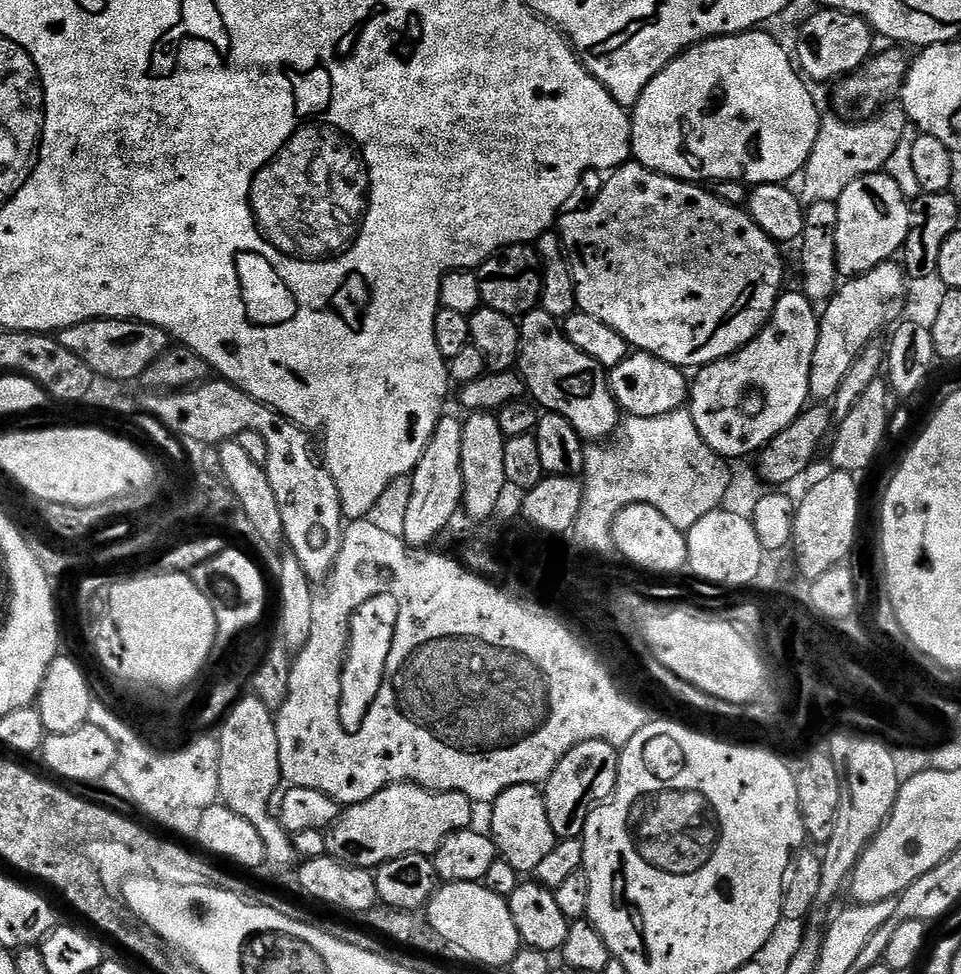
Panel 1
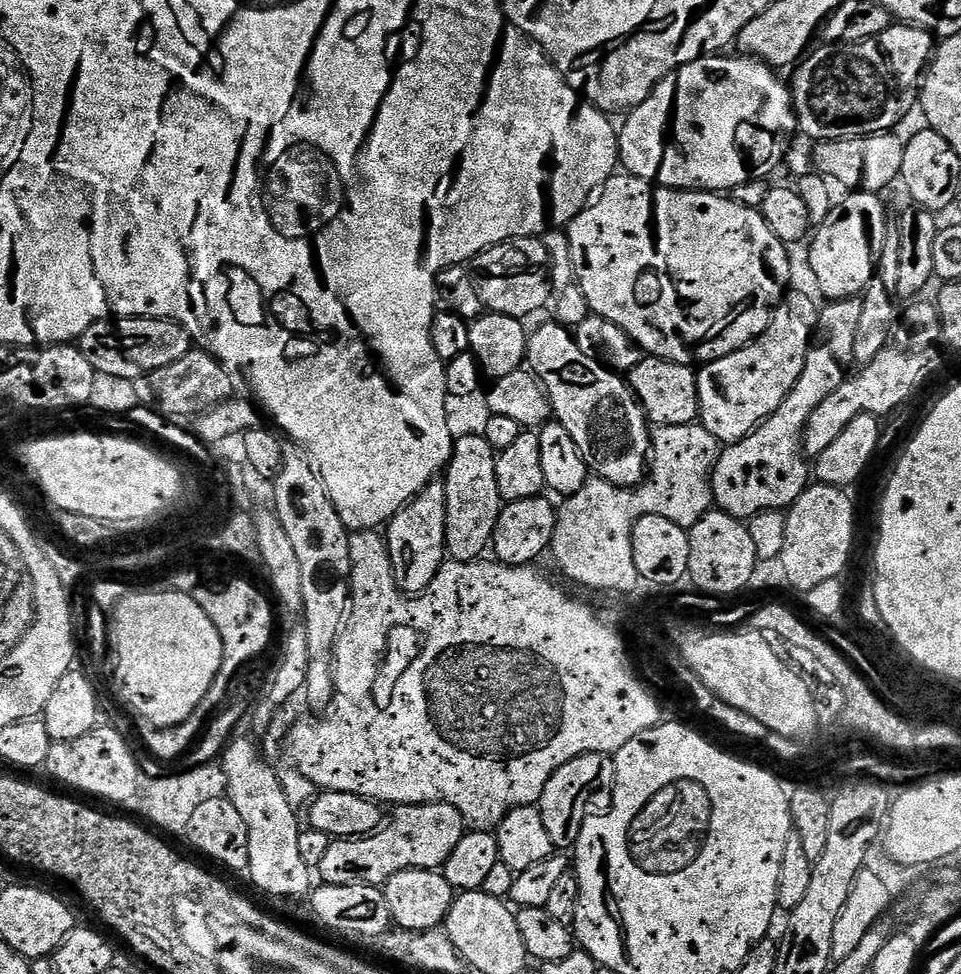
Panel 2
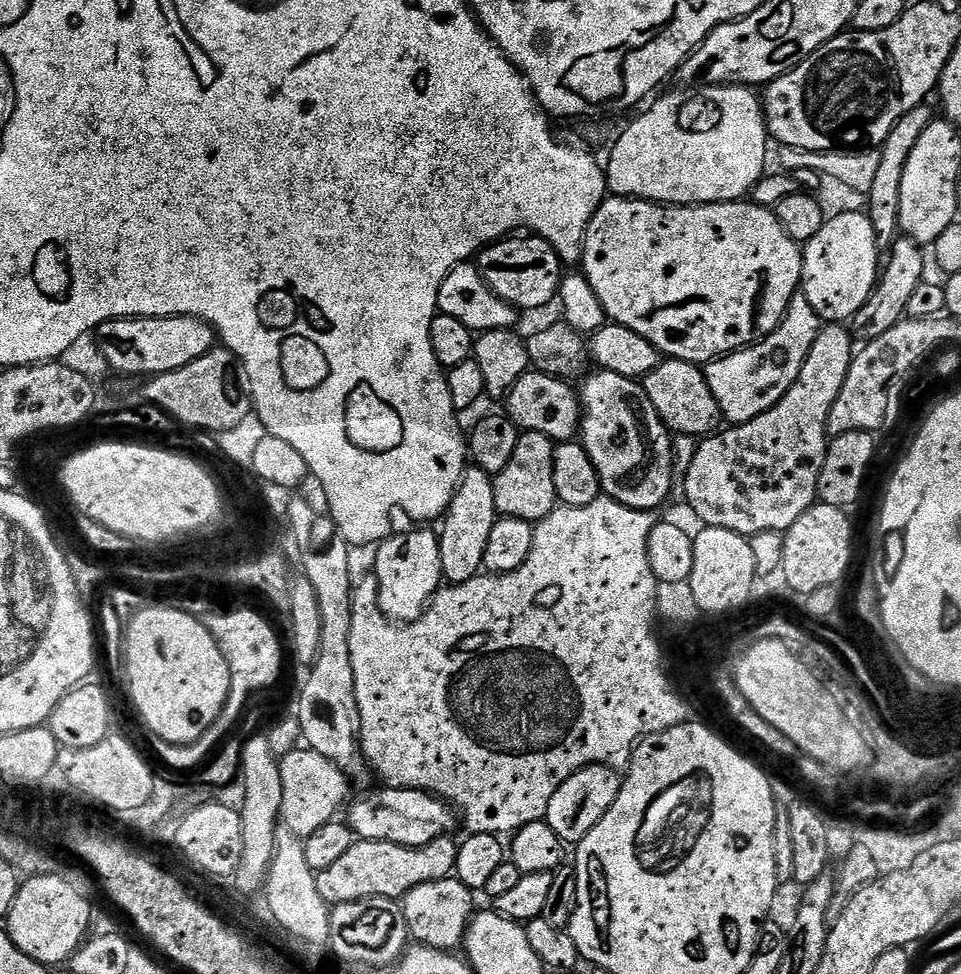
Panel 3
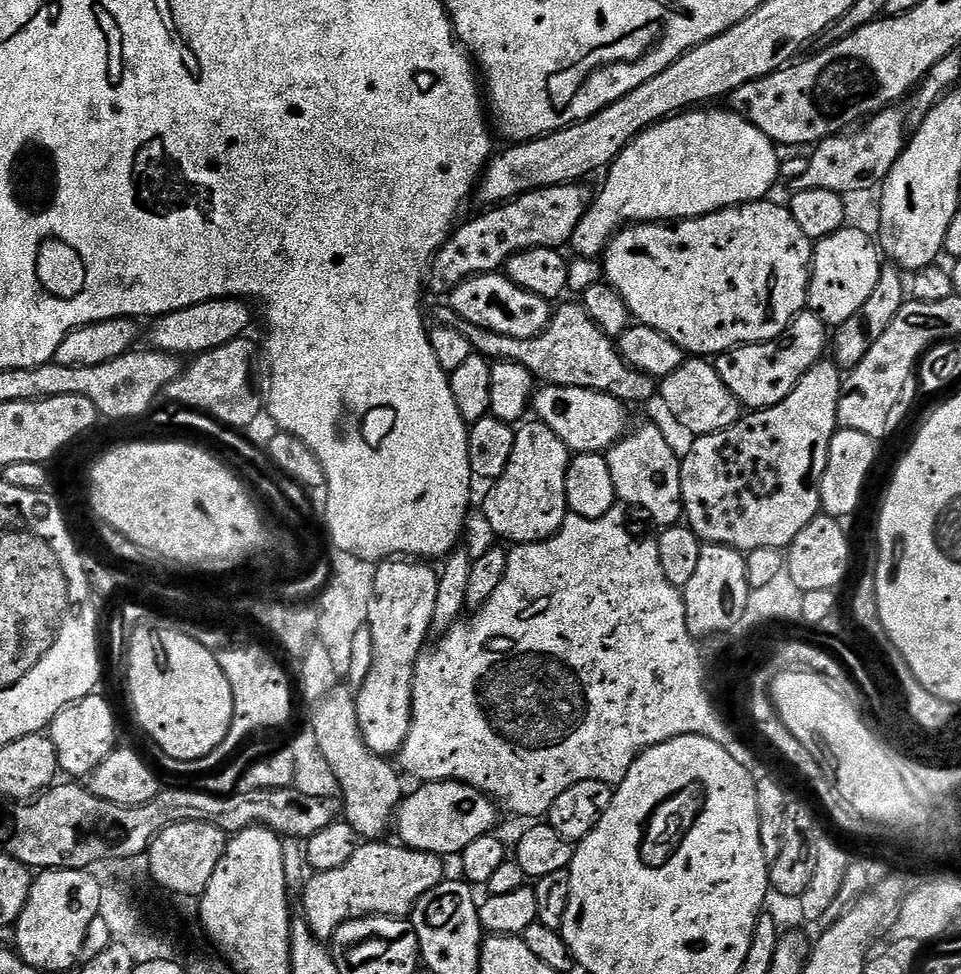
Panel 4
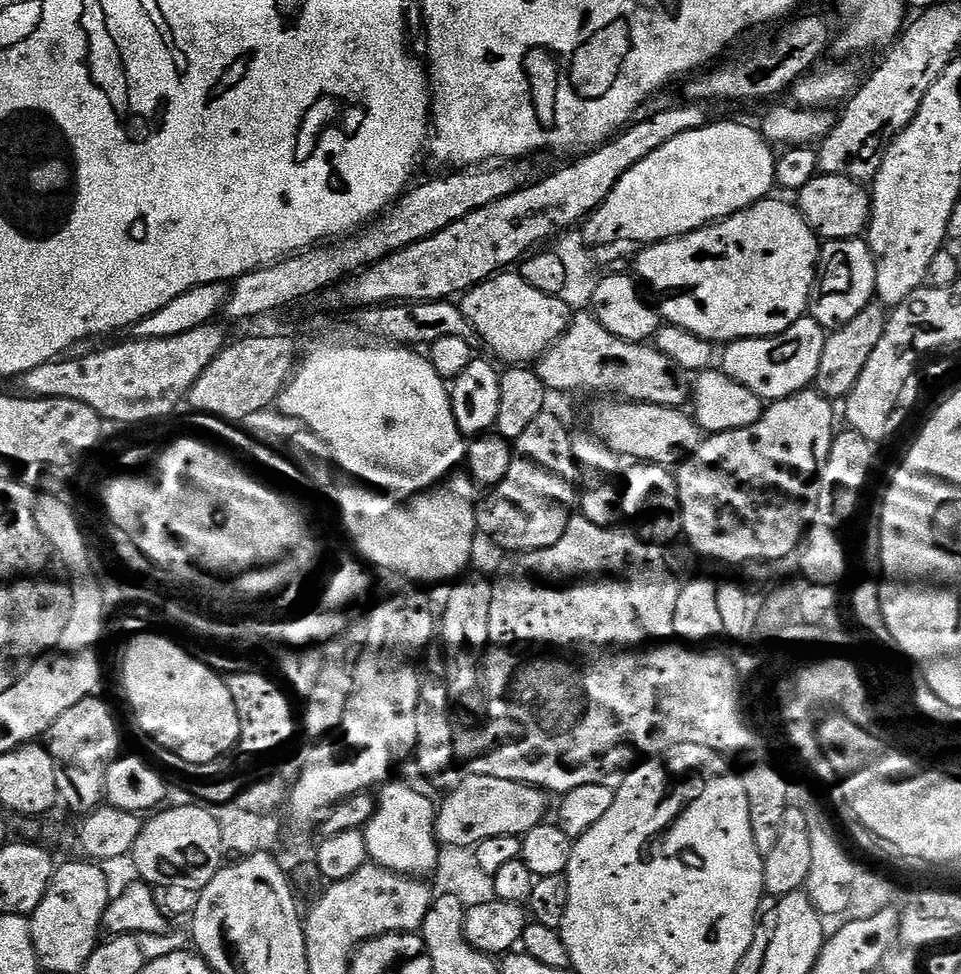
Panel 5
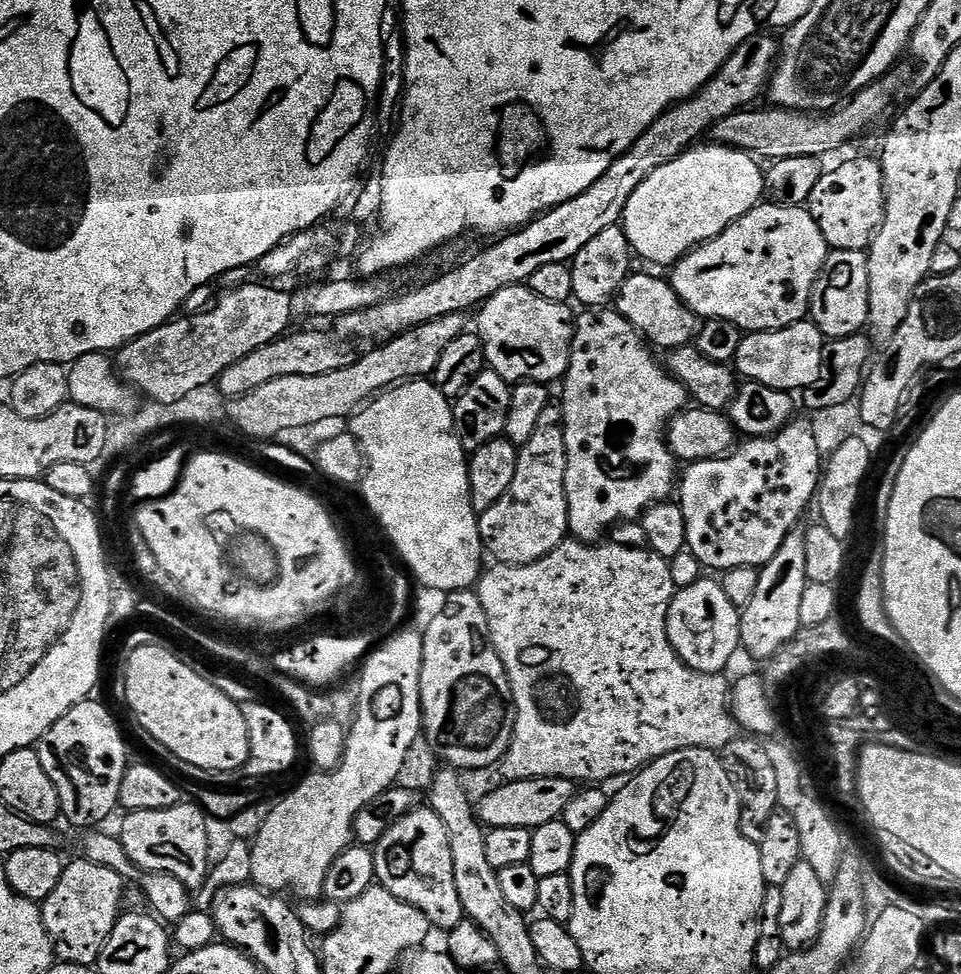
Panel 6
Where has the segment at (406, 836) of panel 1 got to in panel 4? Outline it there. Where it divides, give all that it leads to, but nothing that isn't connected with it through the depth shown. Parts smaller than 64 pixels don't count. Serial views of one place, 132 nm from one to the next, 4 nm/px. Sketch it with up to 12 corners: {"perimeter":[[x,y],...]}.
{"perimeter":[[357,843],[309,875],[302,919],[317,940],[367,916],[407,917],[444,883],[441,857]]}

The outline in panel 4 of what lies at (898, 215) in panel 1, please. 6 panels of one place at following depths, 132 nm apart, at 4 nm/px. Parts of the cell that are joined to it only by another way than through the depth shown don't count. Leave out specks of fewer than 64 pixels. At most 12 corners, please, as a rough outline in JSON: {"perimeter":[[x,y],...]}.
{"perimeter":[[847,226],[815,241],[807,307],[846,322],[880,277],[877,241]]}

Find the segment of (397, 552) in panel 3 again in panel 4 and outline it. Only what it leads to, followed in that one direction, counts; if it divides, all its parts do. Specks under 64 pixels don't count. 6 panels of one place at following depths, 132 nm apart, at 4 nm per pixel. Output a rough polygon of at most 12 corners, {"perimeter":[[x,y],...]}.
{"perimeter":[[389,558],[367,622],[372,668],[356,692],[366,746],[399,753],[440,577]]}

